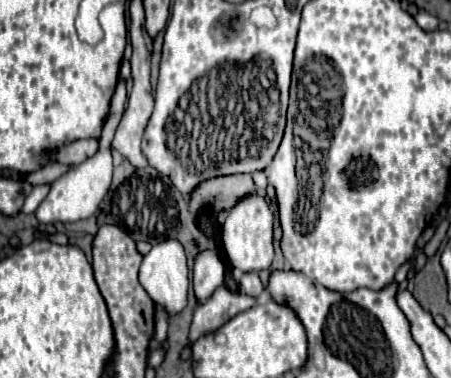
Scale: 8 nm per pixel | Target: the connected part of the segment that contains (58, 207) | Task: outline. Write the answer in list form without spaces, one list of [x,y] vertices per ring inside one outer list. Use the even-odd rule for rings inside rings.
[[[120,77],[116,85],[114,94],[111,99],[111,109],[109,109],[109,117],[107,117],[107,123],[103,127],[103,133],[101,133],[101,141],[99,141],[99,151],[83,161],[81,165],[77,167],[71,167],[65,175],[61,175],[59,179],[55,179],[51,183],[51,189],[49,189],[49,195],[41,201],[41,205],[37,207],[35,215],[39,219],[39,223],[73,223],[73,221],[81,221],[81,219],[87,219],[91,217],[101,199],[107,195],[109,191],[109,185],[111,185],[111,173],[113,173],[113,157],[111,157],[111,139],[115,135],[115,129],[121,121],[121,115],[123,115],[123,109],[127,102],[127,89],[126,82]]]

